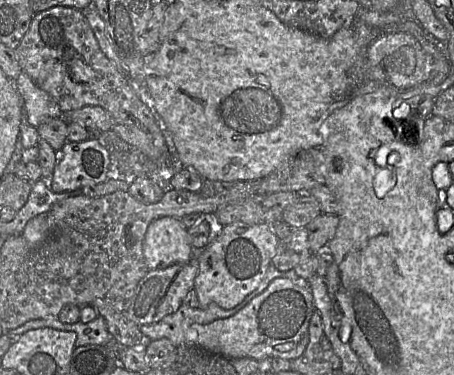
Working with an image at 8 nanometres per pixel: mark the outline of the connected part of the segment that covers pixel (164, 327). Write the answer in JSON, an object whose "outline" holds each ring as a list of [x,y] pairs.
{"outline":[[[258,287],[249,297],[231,309],[223,309],[211,303],[206,309],[191,308],[184,304],[175,312],[165,316],[157,323],[140,326],[140,331],[151,341],[162,338],[169,339],[175,346],[197,346],[197,332],[191,327],[193,324],[206,325],[214,320],[227,318],[236,314],[248,304],[263,287]]]}

